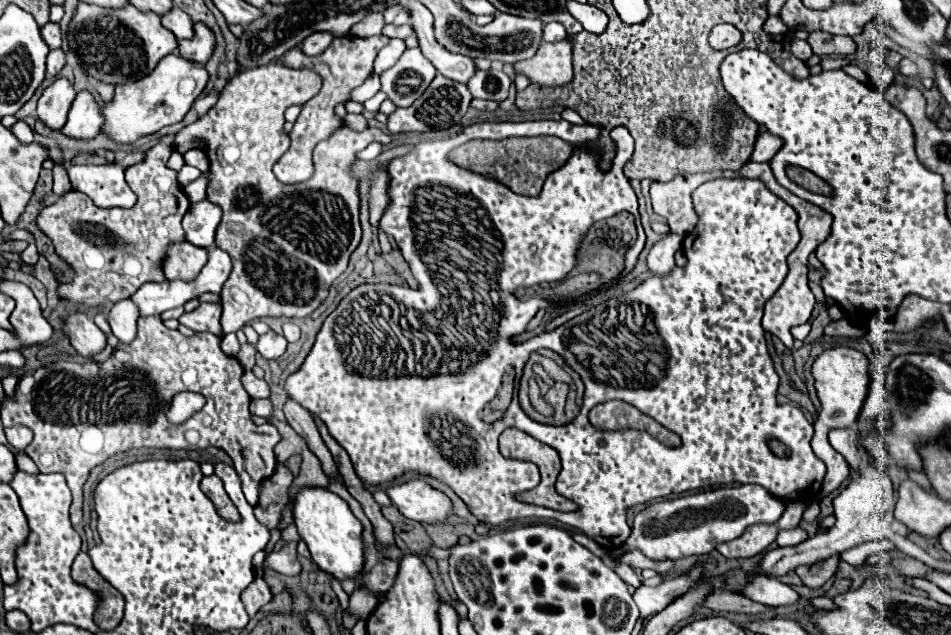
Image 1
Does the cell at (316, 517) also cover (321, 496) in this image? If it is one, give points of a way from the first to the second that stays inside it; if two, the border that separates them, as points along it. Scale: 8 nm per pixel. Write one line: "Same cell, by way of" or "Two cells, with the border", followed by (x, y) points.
Same cell, by way of (318, 507)

